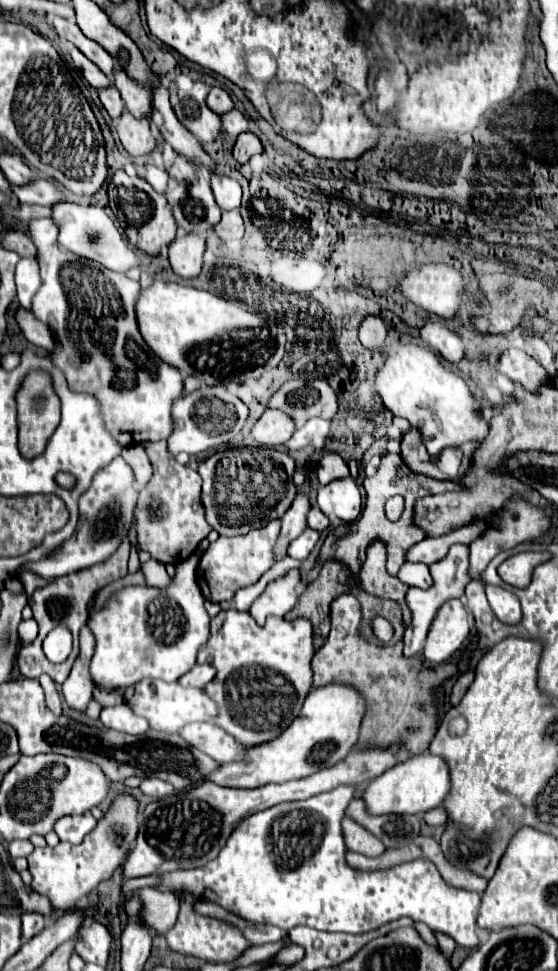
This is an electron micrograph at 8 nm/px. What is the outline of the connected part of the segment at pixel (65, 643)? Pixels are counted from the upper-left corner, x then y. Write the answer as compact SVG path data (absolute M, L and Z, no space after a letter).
M56 627L44 639L44 653L52 663L60 663L70 655L70 645L72 645L70 631L66 627Z

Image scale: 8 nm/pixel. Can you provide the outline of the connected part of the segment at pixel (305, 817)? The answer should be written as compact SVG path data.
M340 785L328 793L318 793L306 801L280 803L268 811L250 815L244 819L236 831L228 837L226 847L220 855L198 869L172 871L158 875L158 891L186 895L192 893L196 899L208 899L220 907L236 913L254 923L268 923L290 931L296 925L314 927L320 931L344 931L344 933L366 933L378 929L400 917L410 917L414 921L426 923L430 929L444 933L456 941L458 947L476 949L480 945L476 937L476 915L480 907L480 893L448 887L434 863L426 859L416 859L410 863L396 865L386 871L358 871L346 865L344 837L340 821L344 809L354 795L352 785Z

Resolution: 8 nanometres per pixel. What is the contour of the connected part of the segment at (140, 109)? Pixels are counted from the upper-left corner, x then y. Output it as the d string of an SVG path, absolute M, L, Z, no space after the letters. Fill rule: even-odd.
M120 49L118 57L116 57L116 67L114 67L114 85L118 87L128 113L132 113L136 119L152 119L152 91L134 81L128 73L126 73L126 65L128 65L130 53L126 49Z

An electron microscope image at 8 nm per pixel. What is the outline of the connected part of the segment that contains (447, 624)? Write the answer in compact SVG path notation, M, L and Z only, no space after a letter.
M448 599L436 613L426 645L424 645L424 659L430 665L444 663L468 637L472 629L472 619L460 599Z

